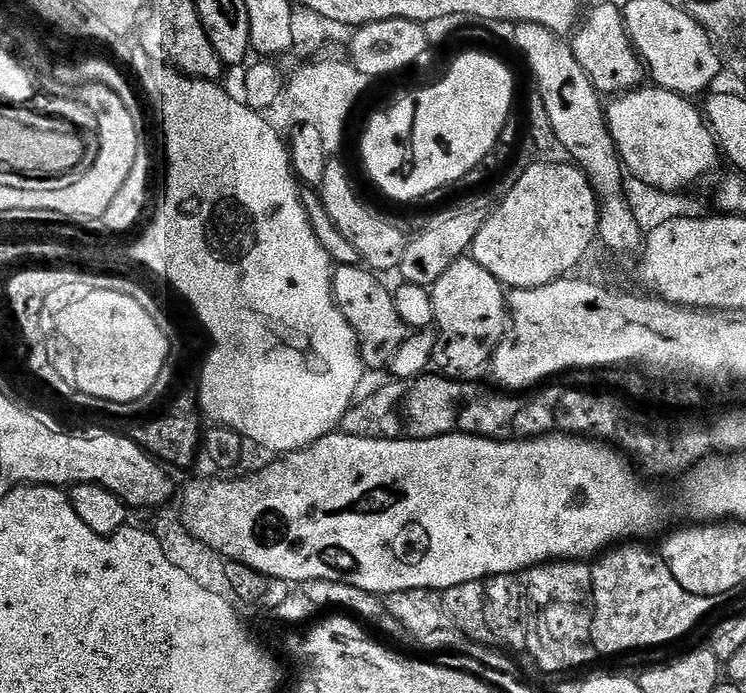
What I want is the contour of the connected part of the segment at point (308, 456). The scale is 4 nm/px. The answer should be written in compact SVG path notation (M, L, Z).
M341 430L329 432L327 436L318 438L318 442L314 442L310 446L306 446L297 452L285 452L273 464L268 464L265 468L260 468L257 472L252 472L249 476L240 476L237 480L192 480L184 488L184 493L180 496L180 520L183 531L192 536L198 543L208 548L209 552L215 554L217 557L225 556L225 561L232 561L242 566L252 567L256 572L262 575L268 575L270 578L287 580L292 586L303 586L308 580L324 579L326 582L344 583L348 587L357 587L360 590L373 592L375 594L389 594L398 591L410 591L412 588L431 589L433 592L440 594L445 589L461 586L462 583L474 583L476 581L484 582L489 577L494 576L512 576L513 574L521 574L532 568L537 564L546 564L549 561L573 560L573 561L587 561L590 557L596 558L605 550L611 549L613 546L619 545L621 542L628 542L631 536L640 536L644 532L644 528L648 528L656 520L656 515L660 512L660 504L656 501L656 496L648 488L643 488L640 485L640 480L636 477L636 472L632 469L633 461L627 455L622 456L622 453L617 447L608 442L601 442L596 438L589 438L584 434L551 434L534 437L532 439L492 439L490 437L482 437L475 435L468 435L465 432L448 432L445 436L435 436L434 438L426 438L425 440L413 440L411 438L397 438L394 440L381 440L378 437L360 437L351 436Z

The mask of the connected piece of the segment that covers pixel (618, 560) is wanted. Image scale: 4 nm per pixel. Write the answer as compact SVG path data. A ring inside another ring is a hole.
M616 546L605 551L591 565L593 576L592 644L603 656L632 652L635 648L652 650L652 614L668 618L672 626L682 626L688 633L708 612L709 597L695 596L674 579L670 566L648 548Z

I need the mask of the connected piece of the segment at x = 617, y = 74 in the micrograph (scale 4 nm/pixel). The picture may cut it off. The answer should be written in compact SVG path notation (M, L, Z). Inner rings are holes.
M596 4L592 9L583 13L582 19L571 37L572 53L586 70L586 78L601 94L623 94L633 91L645 83L646 69L643 60L636 52L636 47L628 39L624 28L624 14L621 5Z

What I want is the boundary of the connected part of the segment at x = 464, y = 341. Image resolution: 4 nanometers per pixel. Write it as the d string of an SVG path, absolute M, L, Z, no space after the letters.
M461 258L453 262L430 289L432 294L432 323L436 334L436 345L432 354L432 364L441 373L456 378L459 372L472 372L489 363L496 343L504 336L509 322L508 297L503 284L482 270L478 262L471 258Z

